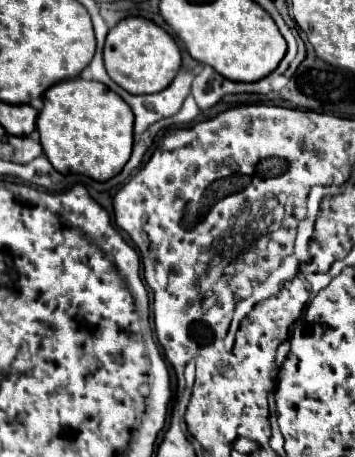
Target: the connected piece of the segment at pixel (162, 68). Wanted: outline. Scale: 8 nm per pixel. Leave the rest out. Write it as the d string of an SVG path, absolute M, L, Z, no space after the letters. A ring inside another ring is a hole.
M125 17L107 35L105 69L119 87L133 95L157 93L163 91L181 69L181 51L163 27L143 17Z

